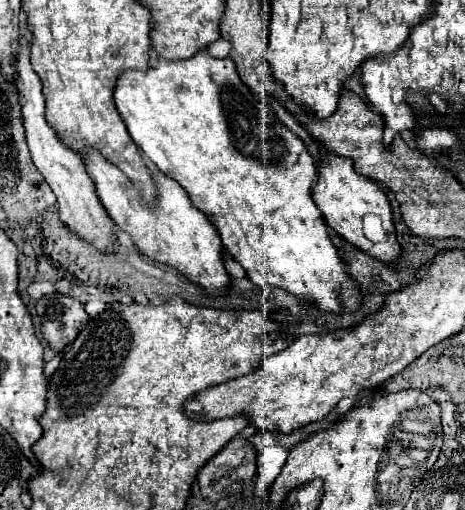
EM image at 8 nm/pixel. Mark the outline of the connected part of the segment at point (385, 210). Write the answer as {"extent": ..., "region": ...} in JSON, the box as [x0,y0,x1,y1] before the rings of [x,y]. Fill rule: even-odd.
{"extent":[313,155,401,263],"region":[[[325,155],[321,157],[321,167],[319,167],[319,183],[313,189],[313,199],[317,207],[321,209],[327,225],[337,231],[345,241],[349,241],[353,247],[359,251],[375,257],[381,263],[397,263],[401,257],[401,245],[395,235],[395,225],[393,225],[393,211],[389,205],[387,195],[383,189],[379,189],[377,183],[365,179],[363,175],[357,175],[353,169],[351,159],[345,157],[335,157],[335,155]],[[367,213],[375,213],[383,219],[383,229],[385,229],[385,243],[375,243],[365,235],[363,229],[363,217]]]}

